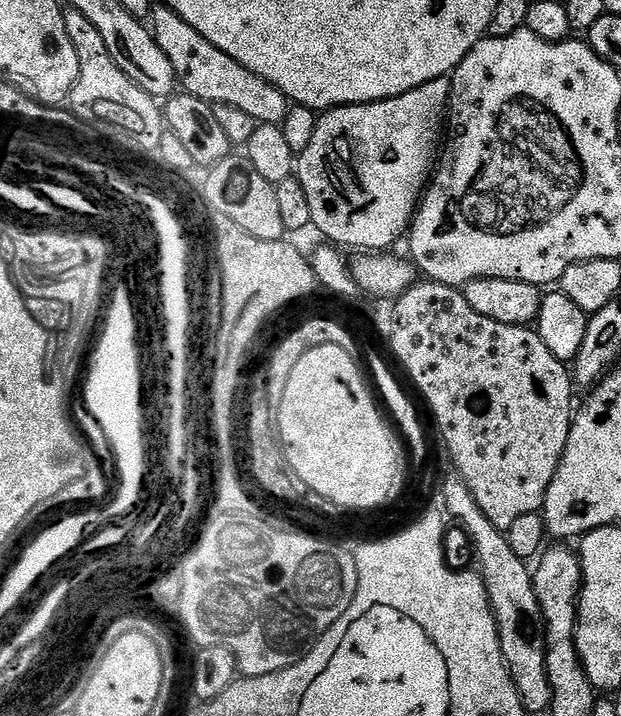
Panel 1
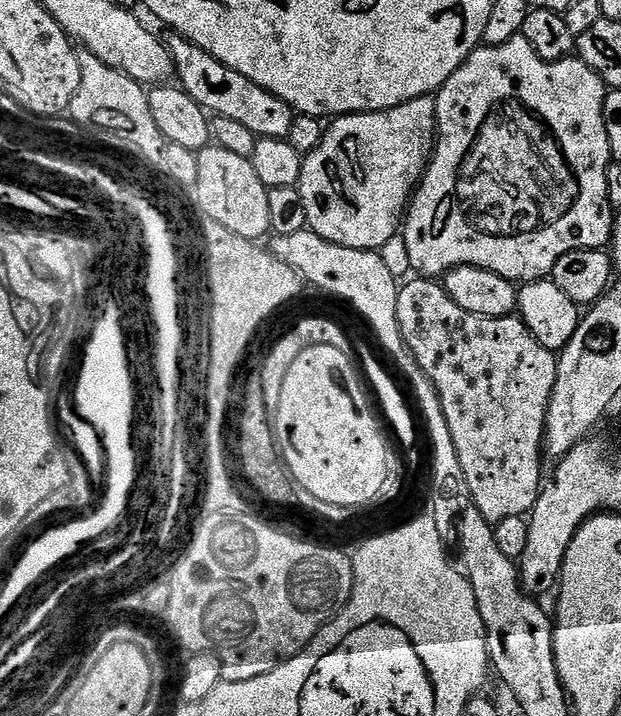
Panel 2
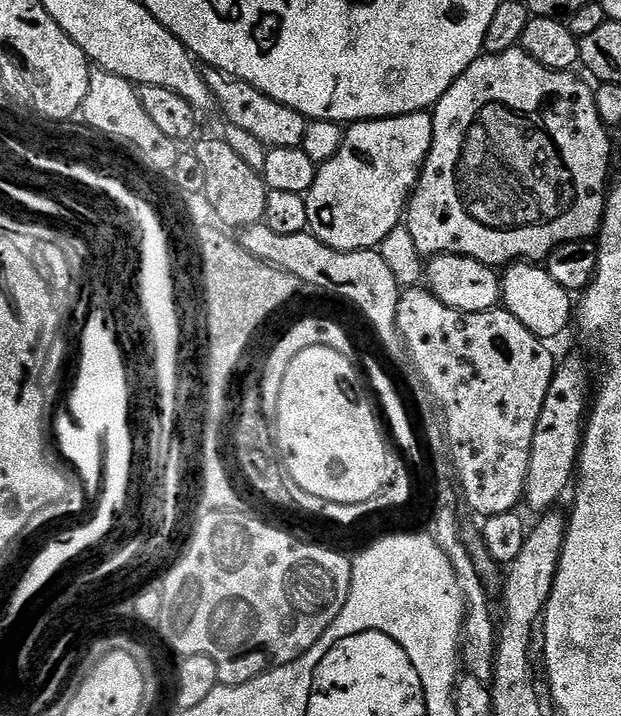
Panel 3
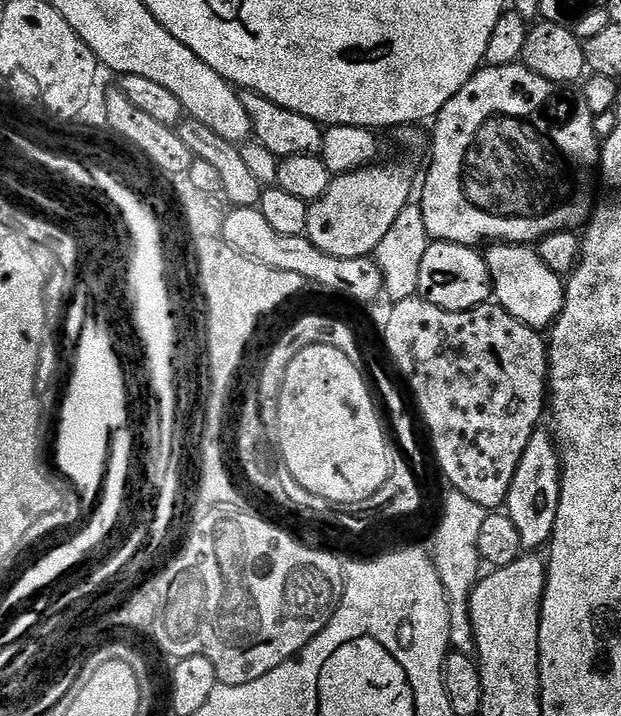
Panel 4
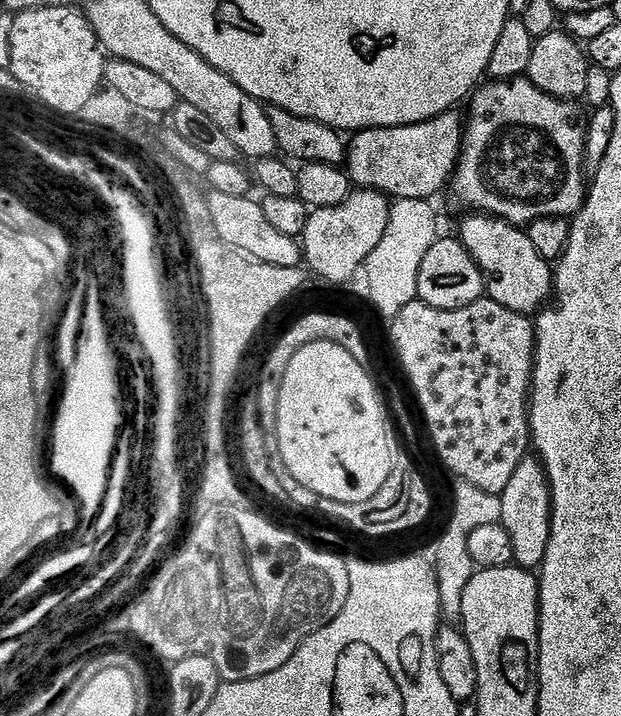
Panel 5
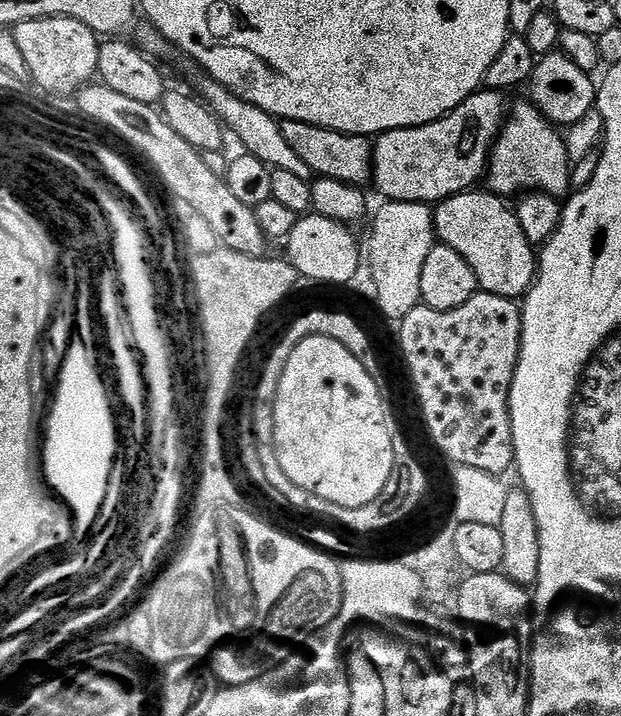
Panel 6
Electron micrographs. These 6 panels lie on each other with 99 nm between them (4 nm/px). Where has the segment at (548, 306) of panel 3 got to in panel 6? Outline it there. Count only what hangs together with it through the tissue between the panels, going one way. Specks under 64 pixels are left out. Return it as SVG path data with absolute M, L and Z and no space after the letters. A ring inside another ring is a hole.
M491 190L476 191L460 192L435 205L435 239L466 258L476 275L479 291L519 301L536 283L537 249L522 234L522 226L518 226L516 213L505 197Z

